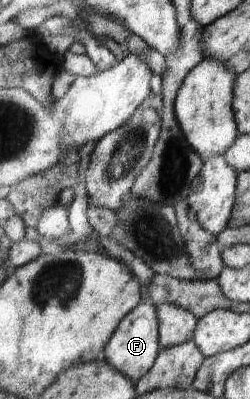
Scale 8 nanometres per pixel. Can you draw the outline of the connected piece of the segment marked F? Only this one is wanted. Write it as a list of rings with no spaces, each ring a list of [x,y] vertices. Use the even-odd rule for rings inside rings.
[[[140,304],[131,314],[122,320],[114,337],[106,346],[103,358],[112,368],[122,372],[124,376],[132,378],[136,383],[153,369],[158,356],[161,354],[160,324],[157,316],[157,307],[152,304]]]

